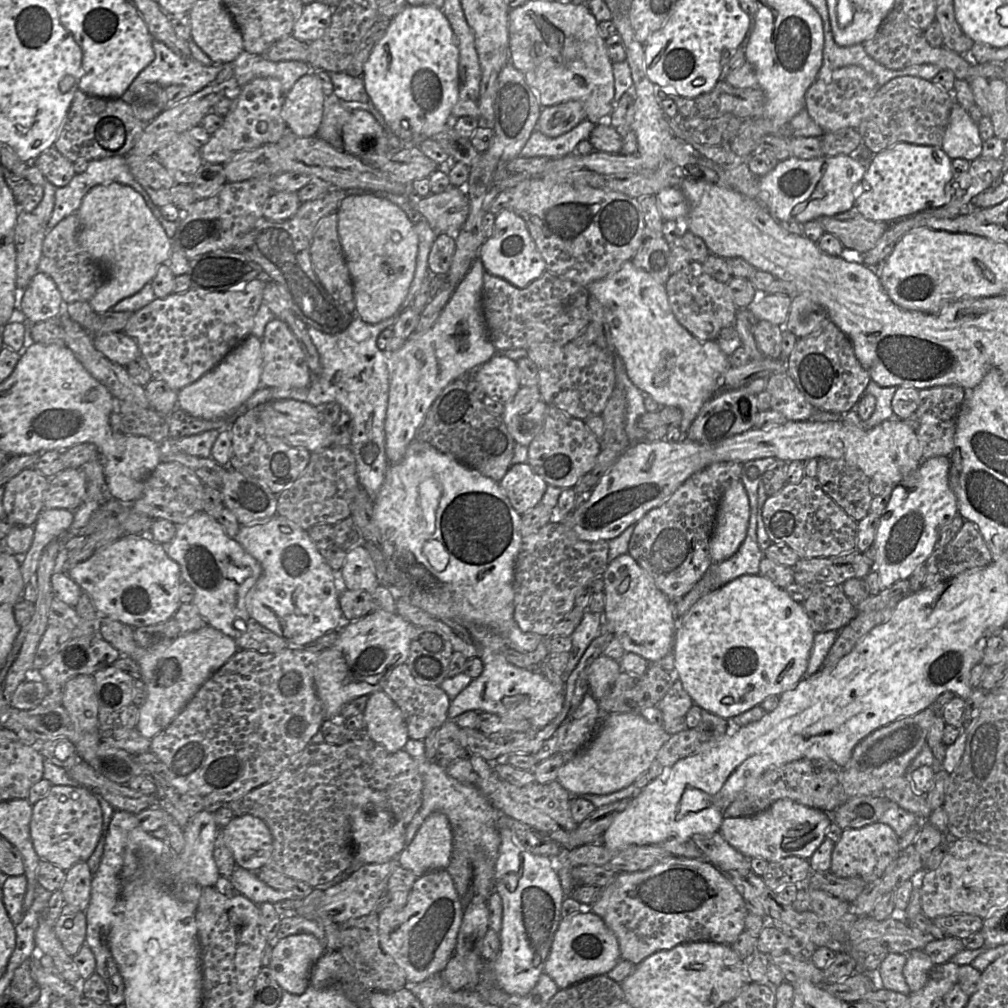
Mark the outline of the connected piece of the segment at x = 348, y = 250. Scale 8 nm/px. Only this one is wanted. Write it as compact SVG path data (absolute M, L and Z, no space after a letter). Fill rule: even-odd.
M370 194L347 196L338 211L338 235L353 283L358 316L377 324L393 316L414 279L419 239L415 225L391 201Z

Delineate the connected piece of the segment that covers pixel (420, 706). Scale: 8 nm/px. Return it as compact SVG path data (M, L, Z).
M413 625L409 656L405 663L391 671L382 688L400 708L411 739L424 740L432 730L439 729L449 719L451 700L440 685L447 678L453 652L453 646L444 633L432 626Z

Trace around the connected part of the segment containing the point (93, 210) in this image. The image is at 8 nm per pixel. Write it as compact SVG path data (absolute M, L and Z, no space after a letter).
M112 182L93 187L83 198L77 215L80 223L78 234L80 246L106 272L106 280L89 300L94 312L110 311L120 300L134 295L151 282L160 266L168 264L173 253L172 239L168 237L162 224L148 207L144 197L131 186Z

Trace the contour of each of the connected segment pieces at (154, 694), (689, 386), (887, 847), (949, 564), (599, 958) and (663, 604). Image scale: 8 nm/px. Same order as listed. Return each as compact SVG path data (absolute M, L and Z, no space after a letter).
M100 617L98 621L99 636L123 656L136 661L141 668L142 680L147 686L147 698L138 708L139 720L136 728L144 737L152 740L176 718L203 683L235 655L239 648L233 638L210 625L179 635L169 646L157 651L138 646L133 631L131 626L110 617Z
M631 261L626 262L614 275L592 282L587 288L590 295L594 296L603 307L612 342L631 382L641 392L650 394L661 407L679 408L682 413L679 429L686 435L702 406L720 393L717 381L731 366L729 357L715 341L700 341L681 326L669 305L665 285L636 268Z
M878 821L861 828L846 828L834 845L829 871L841 878L861 877L867 884L881 877L900 853L899 837L887 824Z
M965 521L957 535L948 544L937 546L925 561L927 575L923 589L991 563L992 554L980 531L974 523Z
M581 904L579 912L561 918L554 933L543 972L555 982L559 989L595 975L606 974L621 959L615 935L604 921L592 912L590 906Z
M628 553L610 561L602 574L605 606L603 620L611 623L625 652L633 652L649 663L664 657L674 648L676 618L673 601L656 586L652 577Z

